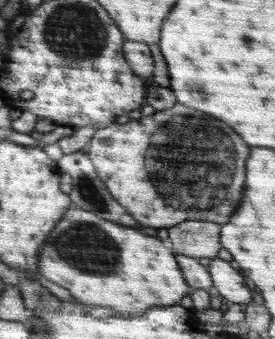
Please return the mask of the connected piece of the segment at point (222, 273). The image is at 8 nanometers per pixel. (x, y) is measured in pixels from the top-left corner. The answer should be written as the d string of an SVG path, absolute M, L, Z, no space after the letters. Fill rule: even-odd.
M219 257L212 259L208 268L213 275L215 287L223 297L233 303L246 303L252 301L251 290L245 287L243 277L233 269L229 261L224 261Z

